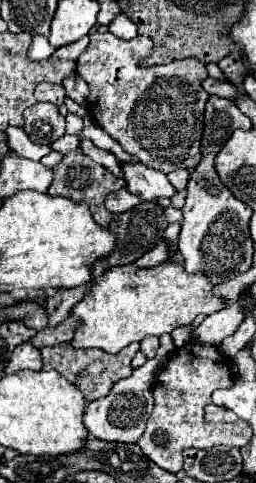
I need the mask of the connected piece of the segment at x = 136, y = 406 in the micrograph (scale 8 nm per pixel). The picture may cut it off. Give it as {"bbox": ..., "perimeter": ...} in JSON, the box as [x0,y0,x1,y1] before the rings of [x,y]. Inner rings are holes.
{"bbox":[85,334,175,444],"perimeter":[[[163,334],[161,340],[161,348],[157,352],[155,360],[147,360],[143,358],[141,352],[135,354],[131,366],[135,368],[133,374],[125,380],[119,380],[105,398],[99,398],[95,402],[91,402],[85,410],[85,426],[89,430],[89,434],[97,440],[105,440],[105,442],[125,442],[125,444],[135,444],[143,430],[145,430],[145,422],[151,416],[153,410],[153,384],[155,384],[155,374],[161,366],[161,362],[165,362],[165,358],[171,358],[171,352],[175,352],[175,344],[171,340],[169,334]],[[145,362],[145,364],[143,364]],[[141,366],[141,368],[139,368]]]}

